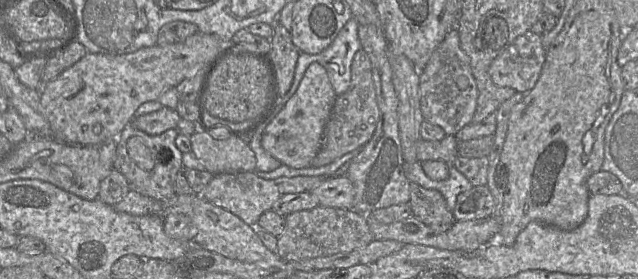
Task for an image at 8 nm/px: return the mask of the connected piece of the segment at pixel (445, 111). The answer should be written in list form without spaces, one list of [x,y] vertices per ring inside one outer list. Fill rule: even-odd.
[[[457,29],[446,35],[424,69],[419,72],[419,102],[425,122],[440,126],[446,135],[455,135],[463,127],[472,123],[478,90],[472,74],[470,59],[461,49]]]

